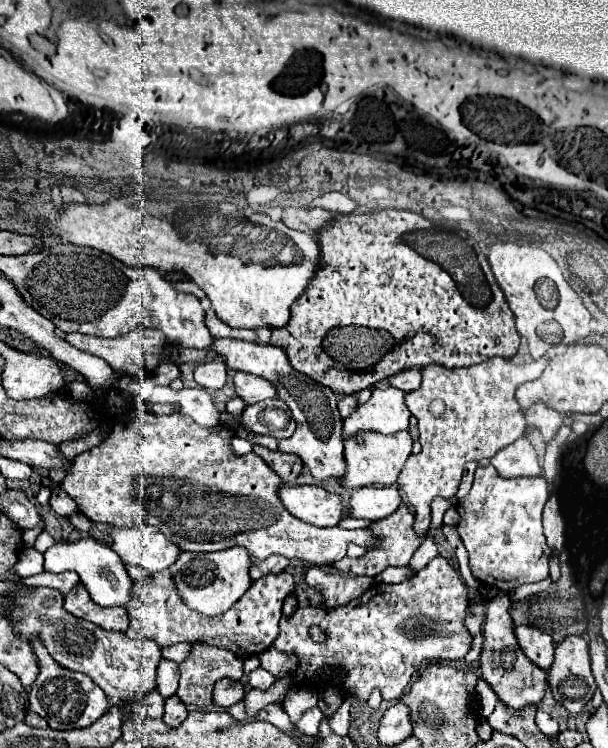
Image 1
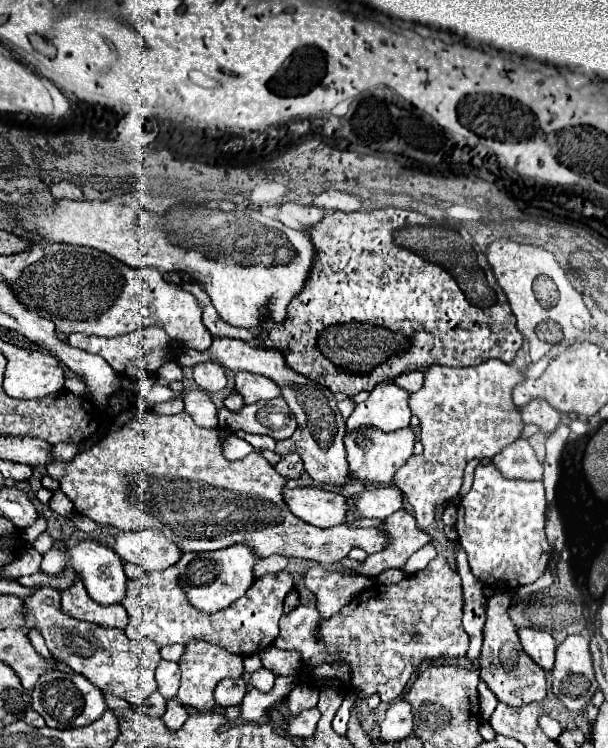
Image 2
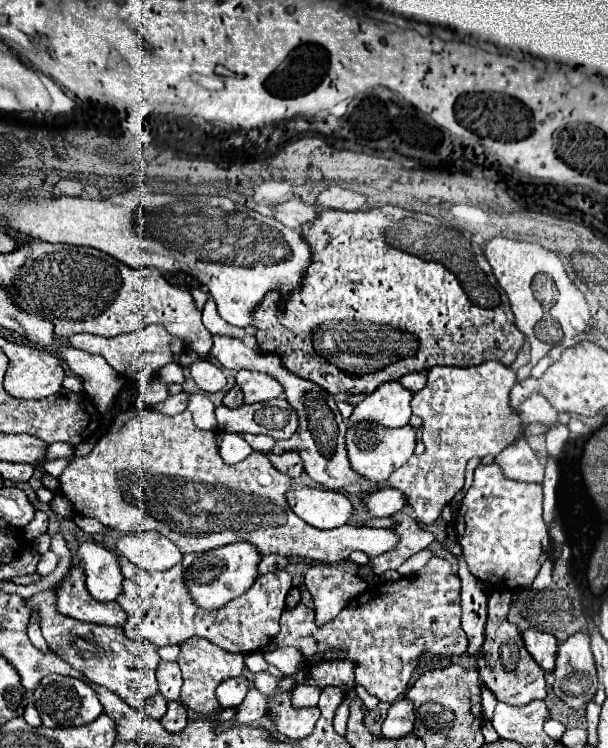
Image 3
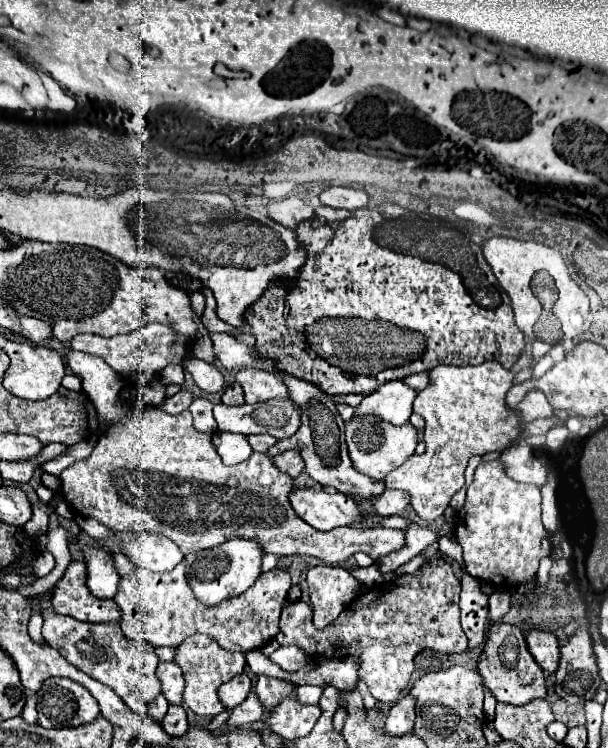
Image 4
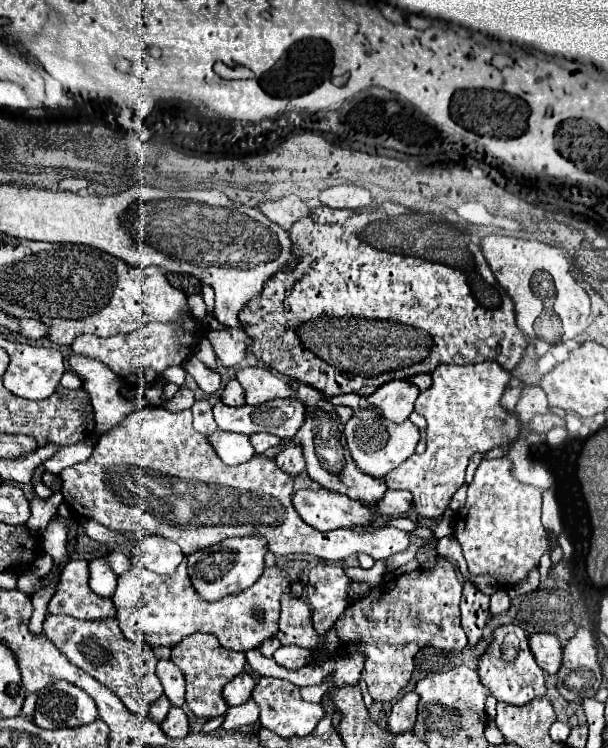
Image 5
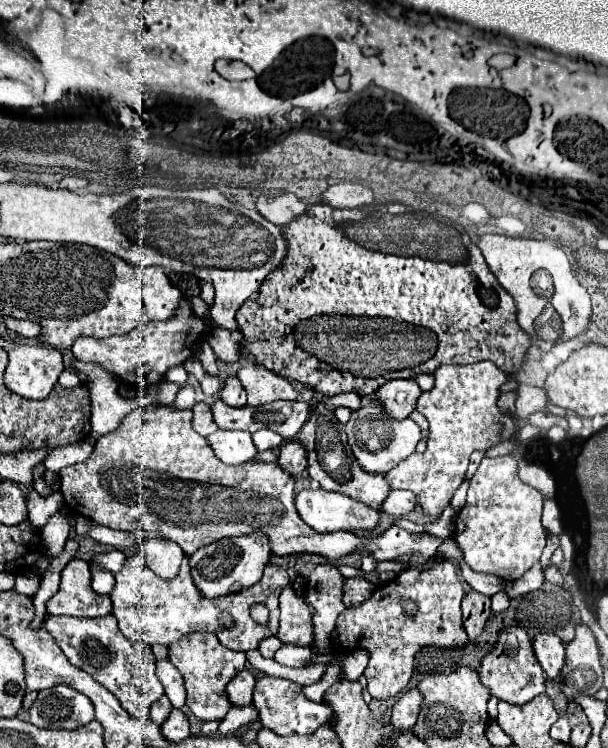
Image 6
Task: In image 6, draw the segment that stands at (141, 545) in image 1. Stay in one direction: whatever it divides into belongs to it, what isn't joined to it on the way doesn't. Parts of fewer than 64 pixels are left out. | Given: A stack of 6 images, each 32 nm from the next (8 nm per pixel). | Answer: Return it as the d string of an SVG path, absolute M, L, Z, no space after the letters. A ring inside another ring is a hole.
M148 538L144 540L144 552L150 570L158 578L172 580L178 576L184 552L176 542L162 540L162 538Z

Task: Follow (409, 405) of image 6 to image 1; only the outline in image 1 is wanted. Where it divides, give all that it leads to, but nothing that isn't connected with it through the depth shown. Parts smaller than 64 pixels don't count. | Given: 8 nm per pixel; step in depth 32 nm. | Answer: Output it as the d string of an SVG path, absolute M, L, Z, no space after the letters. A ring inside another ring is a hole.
M378 382L370 400L366 404L358 404L358 408L344 420L344 438L362 430L374 430L382 434L406 430L412 414L404 402L404 394L404 390Z

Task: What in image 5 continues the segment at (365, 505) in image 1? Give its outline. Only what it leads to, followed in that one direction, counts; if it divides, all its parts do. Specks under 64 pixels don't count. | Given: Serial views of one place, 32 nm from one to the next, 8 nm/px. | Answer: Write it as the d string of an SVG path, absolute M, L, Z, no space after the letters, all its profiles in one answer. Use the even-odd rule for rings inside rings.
M388 490L376 510L388 516L404 516L412 508L412 494L408 490Z

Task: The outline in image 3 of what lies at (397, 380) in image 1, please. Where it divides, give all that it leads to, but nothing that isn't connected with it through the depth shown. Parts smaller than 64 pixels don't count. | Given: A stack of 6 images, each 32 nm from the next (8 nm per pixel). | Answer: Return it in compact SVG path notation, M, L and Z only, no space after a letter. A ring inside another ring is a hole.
M416 372L416 374L406 374L404 378L400 378L400 384L404 384L408 390L418 392L426 386L426 372Z

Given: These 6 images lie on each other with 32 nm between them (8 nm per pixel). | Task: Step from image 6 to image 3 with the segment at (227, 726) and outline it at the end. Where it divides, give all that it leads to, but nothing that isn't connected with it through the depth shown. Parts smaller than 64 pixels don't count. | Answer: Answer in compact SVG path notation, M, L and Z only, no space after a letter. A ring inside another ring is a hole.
M252 688L246 694L244 702L236 708L234 722L238 722L238 724L252 724L252 722L260 720L266 714L266 704L268 704L268 698L262 696L256 688Z

